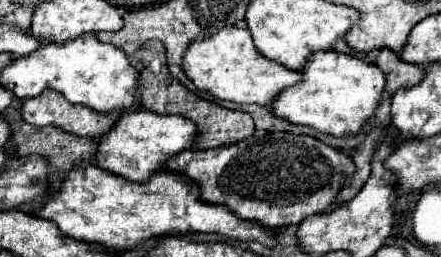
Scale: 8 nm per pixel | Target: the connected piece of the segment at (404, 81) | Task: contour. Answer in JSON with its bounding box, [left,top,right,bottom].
[375,49,425,93]

